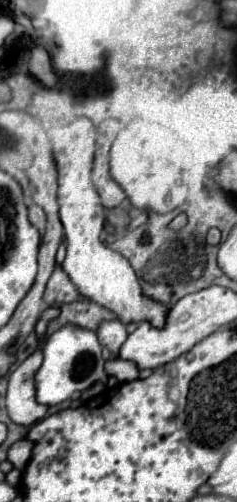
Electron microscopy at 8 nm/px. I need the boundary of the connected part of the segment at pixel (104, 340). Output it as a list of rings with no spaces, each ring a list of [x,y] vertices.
[[[113,319],[113,321],[103,321],[99,325],[97,337],[99,337],[99,343],[103,347],[103,357],[117,359],[119,347],[123,345],[123,339],[127,339],[127,331],[119,319]]]

